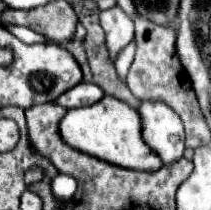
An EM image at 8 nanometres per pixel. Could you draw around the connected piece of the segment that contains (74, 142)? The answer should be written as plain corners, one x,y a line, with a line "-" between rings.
105,96
103,100
85,108
67,110
59,122
59,136
67,146
121,168
157,172
159,166
163,166
157,154
153,154
141,138
141,118
137,110
111,96

